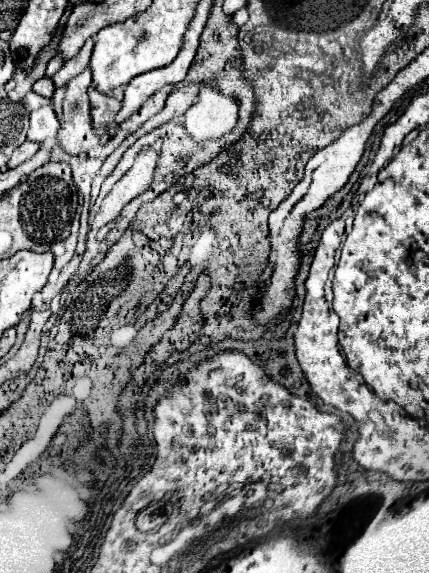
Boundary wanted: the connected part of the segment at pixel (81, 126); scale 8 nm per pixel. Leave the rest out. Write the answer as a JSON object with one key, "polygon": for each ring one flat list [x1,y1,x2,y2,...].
{"polygon":[[86,68,66,84,62,106,56,106,56,92,52,96,52,106,60,122,58,140,68,154,86,154,100,144,100,138,94,132,90,120,90,102,86,94,90,84,92,74]]}

